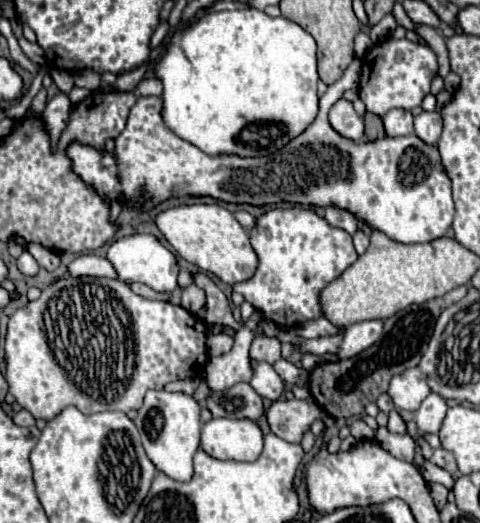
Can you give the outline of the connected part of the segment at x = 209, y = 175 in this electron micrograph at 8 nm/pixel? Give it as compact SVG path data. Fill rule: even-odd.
M355 57L353 63L347 67L343 77L329 85L327 93L319 99L319 115L315 121L289 145L285 145L281 151L267 155L267 157L237 157L237 155L217 155L211 157L191 145L189 141L179 139L171 129L163 125L161 109L163 101L161 97L139 97L137 103L131 109L129 121L125 131L117 137L115 145L115 157L109 153L99 153L93 147L73 143L67 153L73 159L75 173L89 185L93 185L101 195L111 197L111 201L117 201L119 191L127 199L137 199L141 191L149 195L149 201L145 207L153 207L159 201L179 195L209 195L215 199L223 199L227 203L251 203L251 205L267 205L267 203L301 203L301 205L319 205L327 207L335 203L337 207L343 207L351 211L357 219L367 221L371 227L383 231L389 239L399 243L427 243L433 239L439 239L447 233L451 227L455 205L451 199L451 181L443 171L441 157L437 147L431 147L423 143L417 135L405 135L405 137L383 137L373 143L351 143L349 139L341 137L327 121L329 113L329 101L339 101L345 91L355 89L361 75L361 59Z

